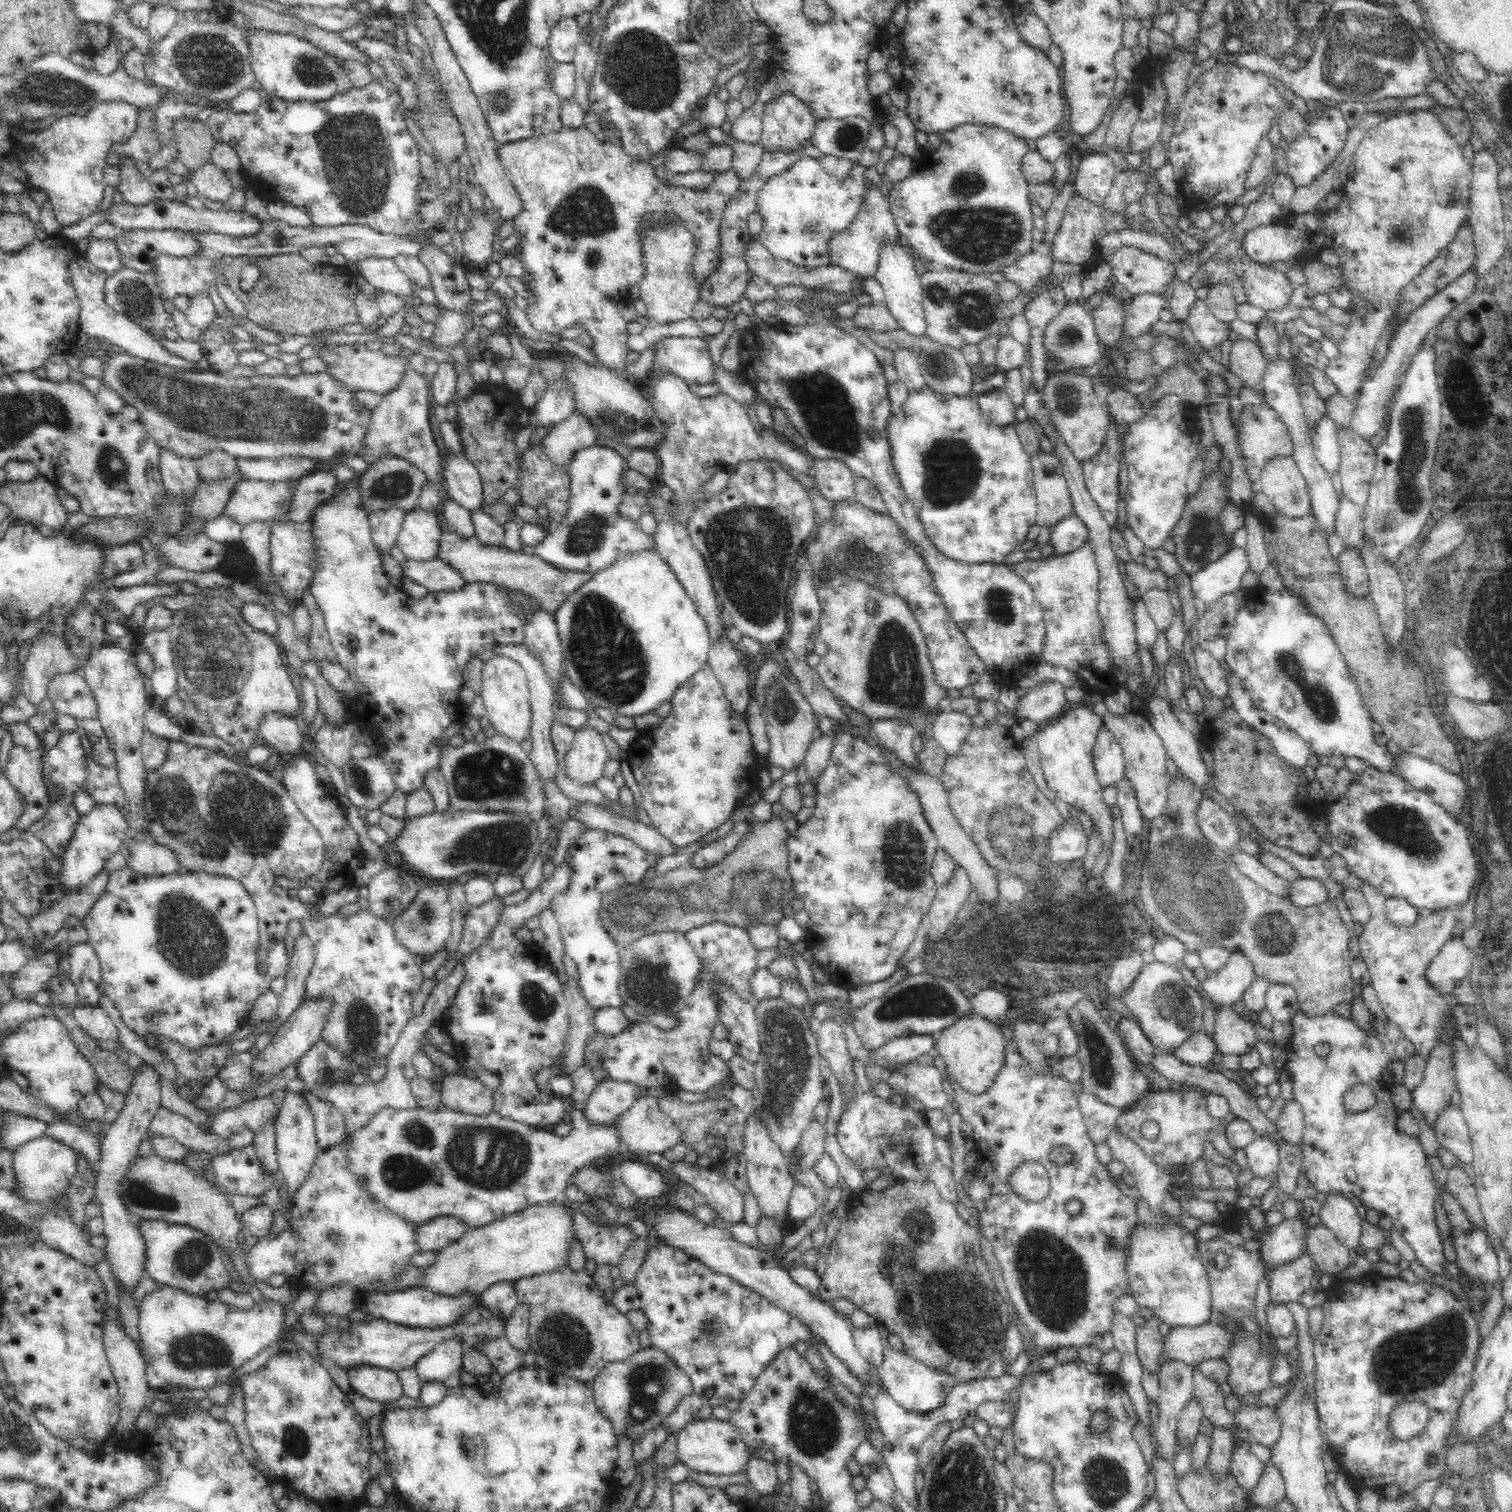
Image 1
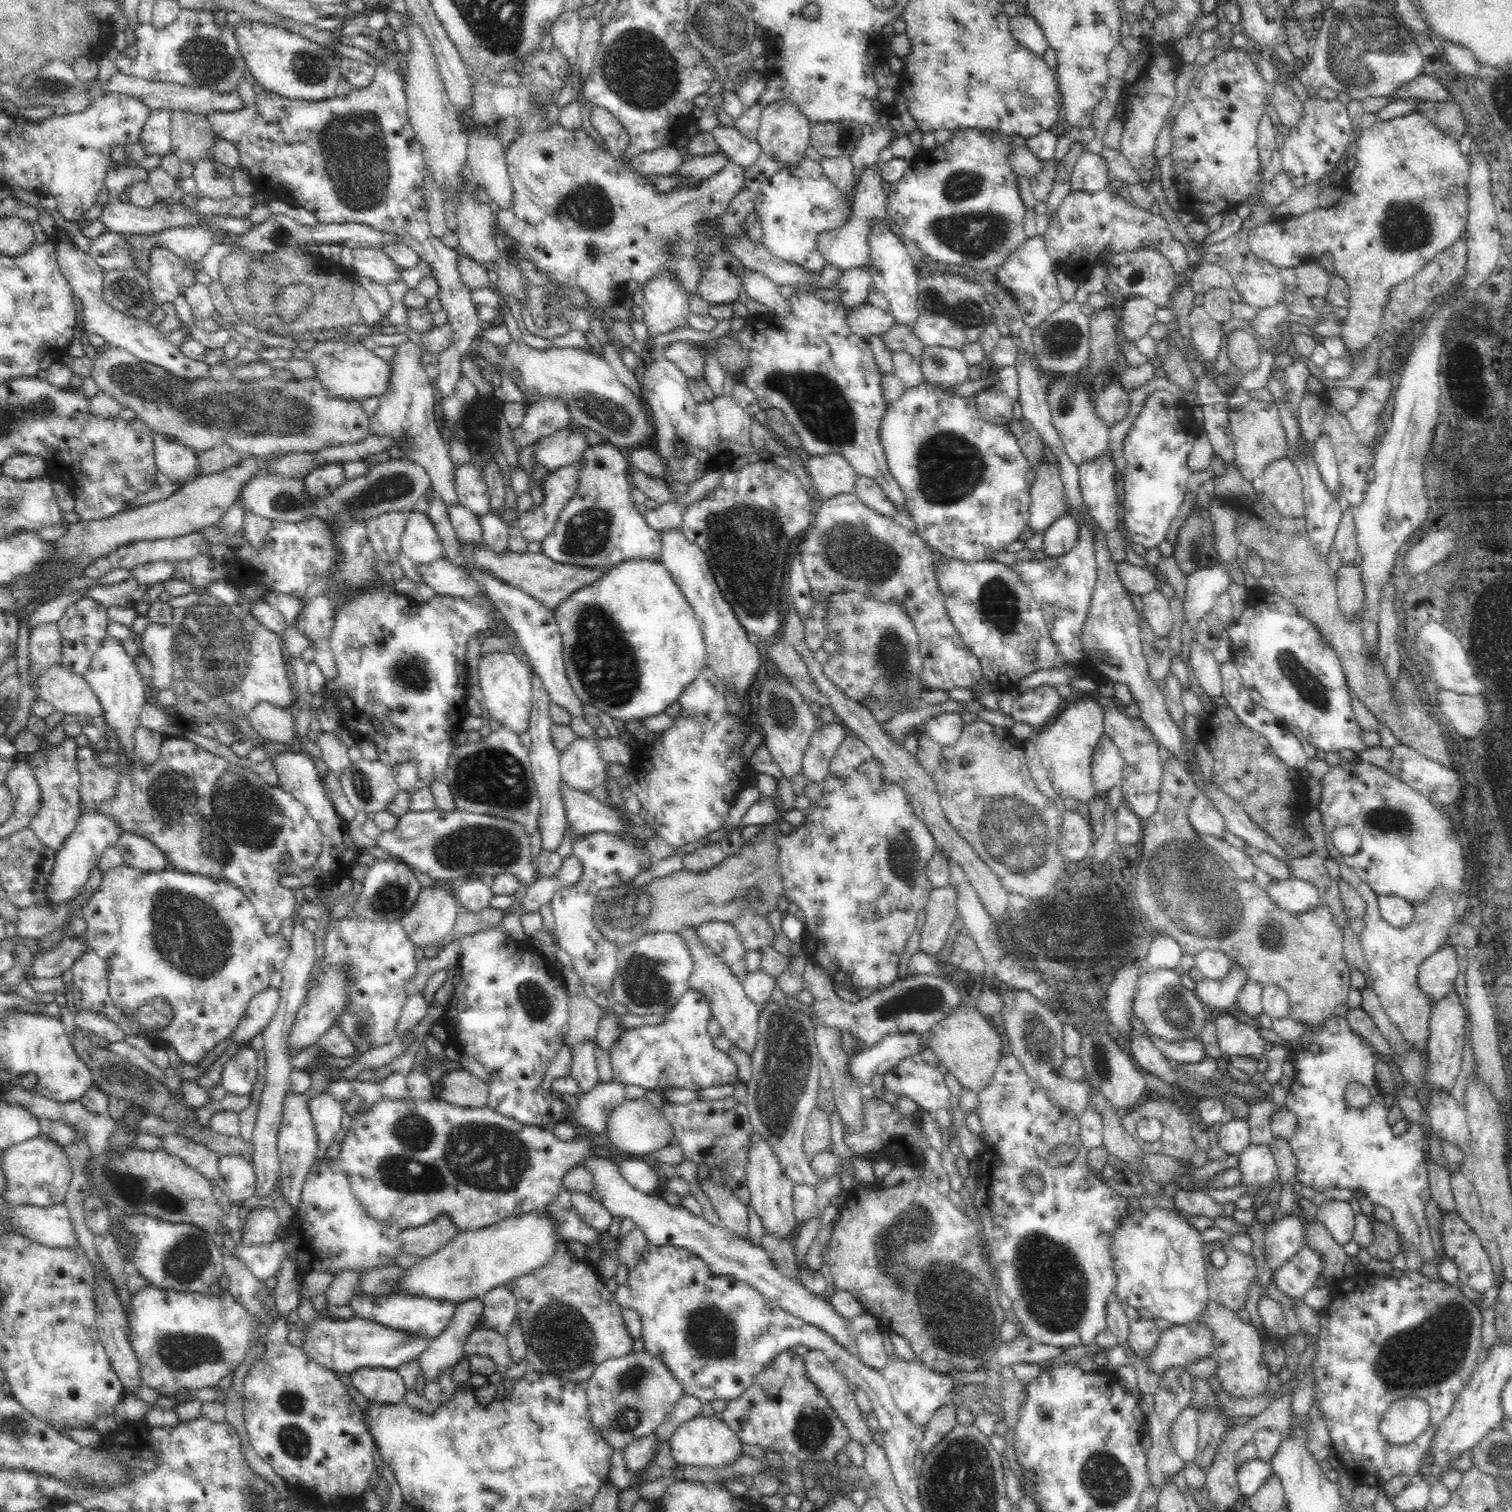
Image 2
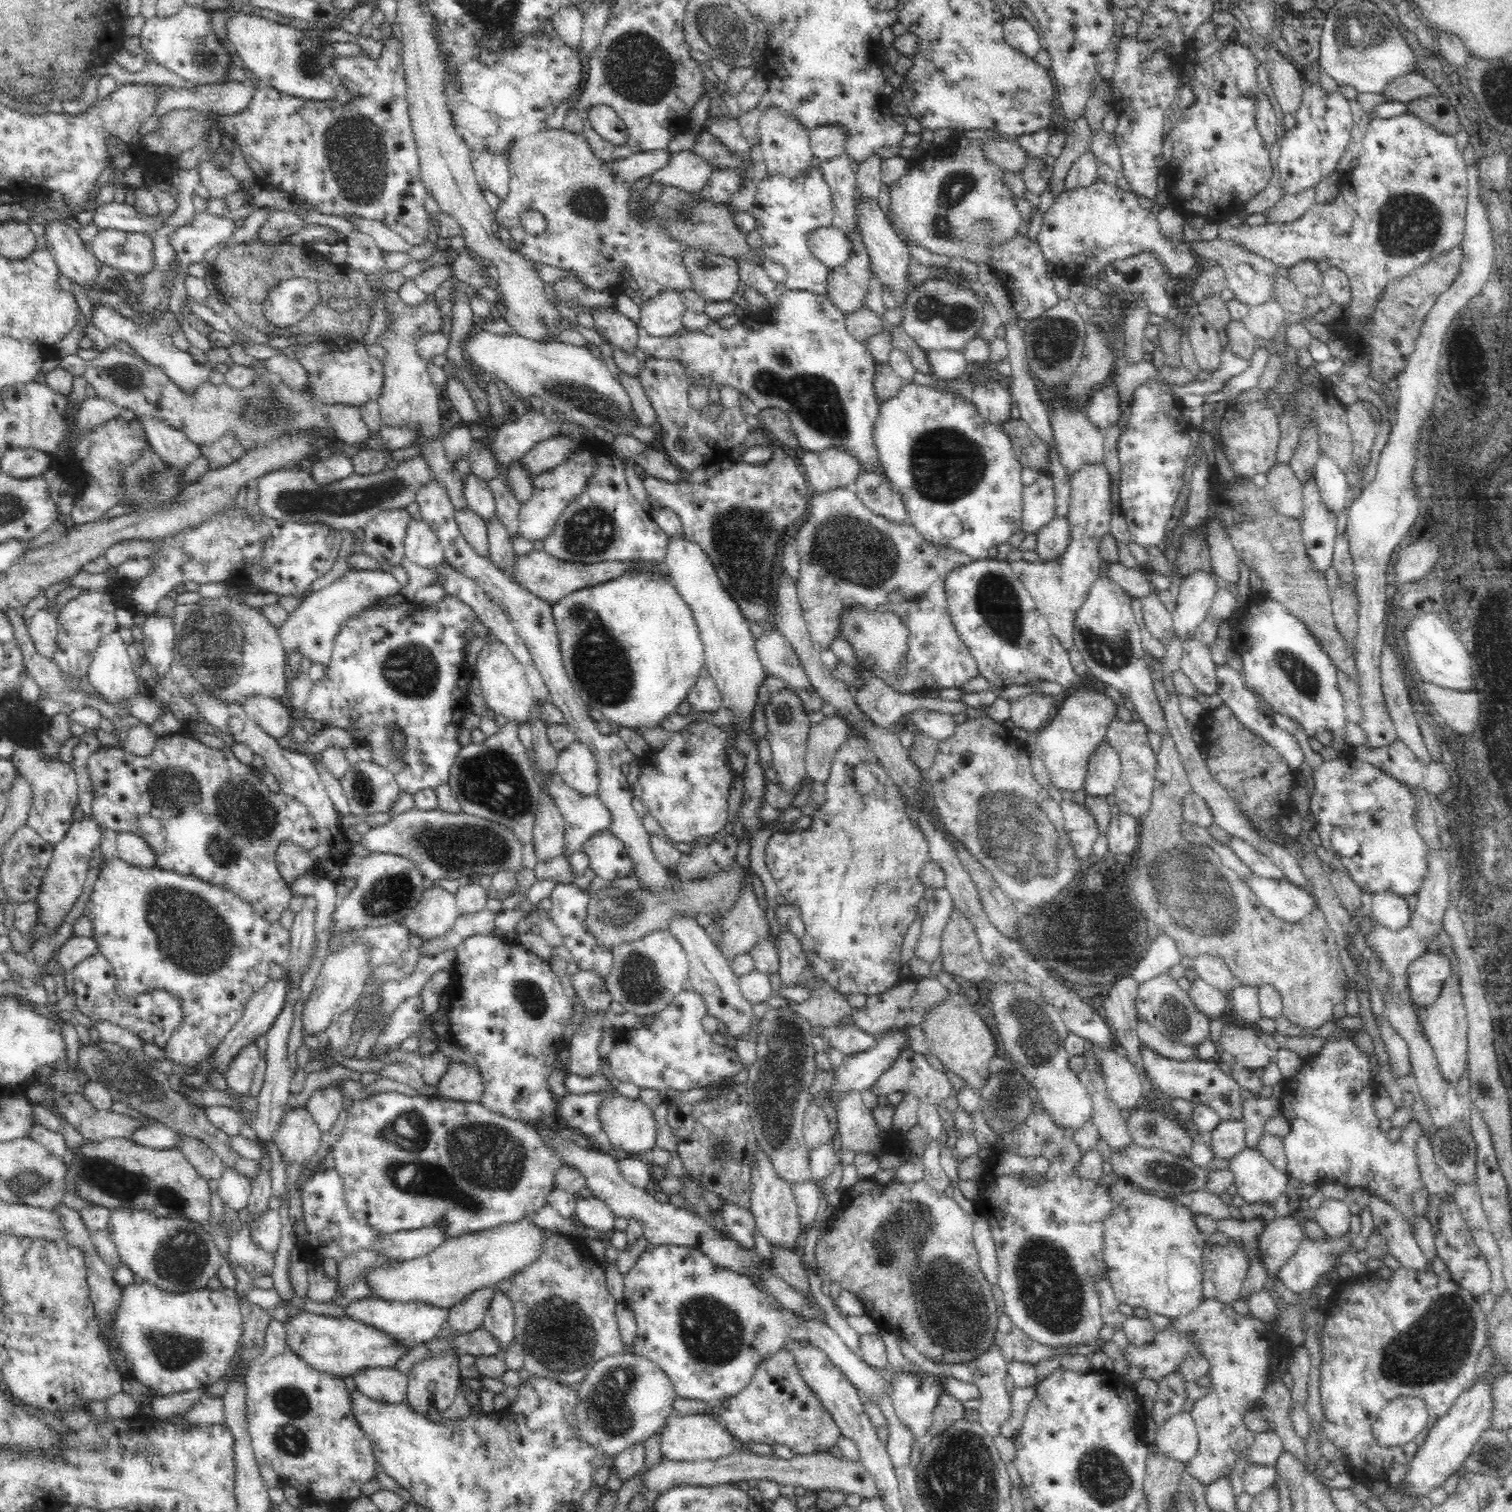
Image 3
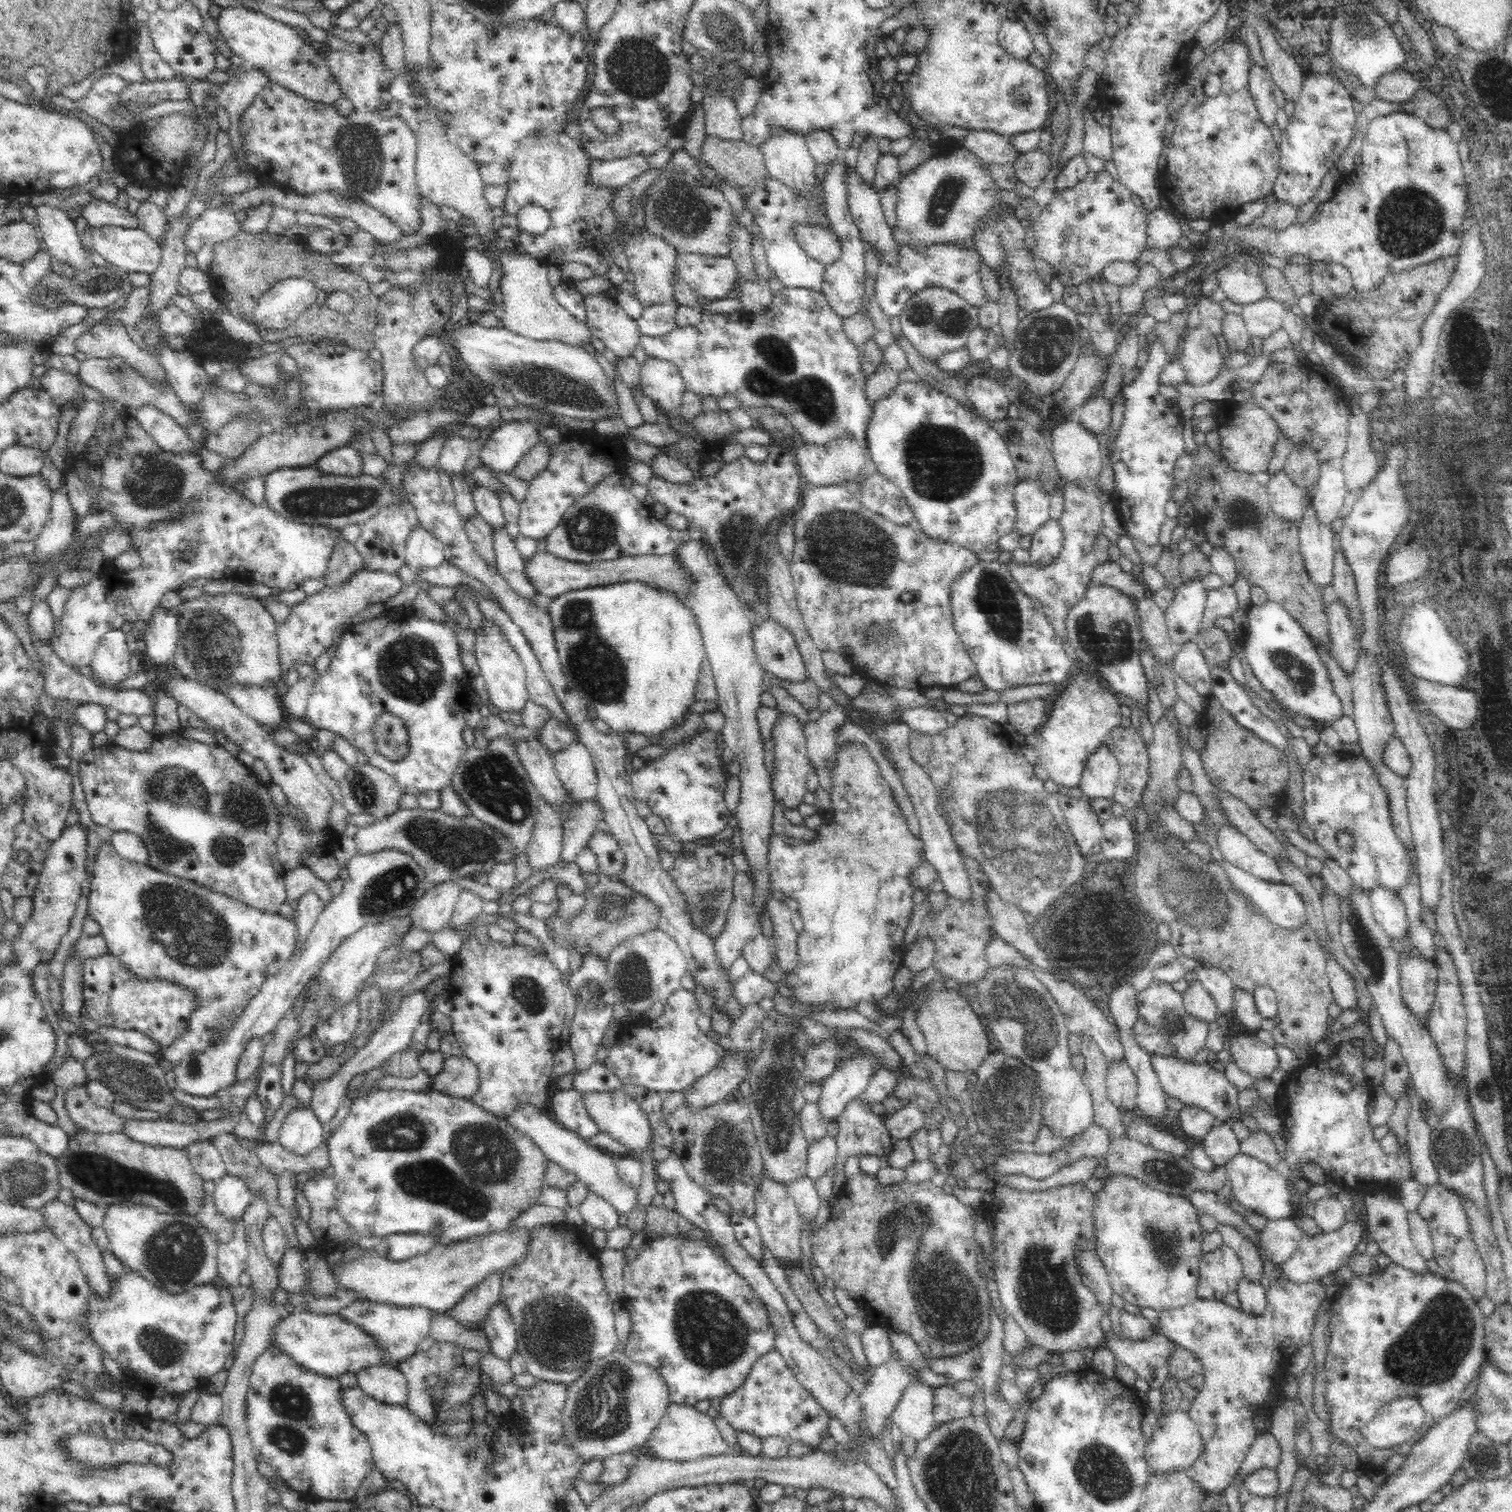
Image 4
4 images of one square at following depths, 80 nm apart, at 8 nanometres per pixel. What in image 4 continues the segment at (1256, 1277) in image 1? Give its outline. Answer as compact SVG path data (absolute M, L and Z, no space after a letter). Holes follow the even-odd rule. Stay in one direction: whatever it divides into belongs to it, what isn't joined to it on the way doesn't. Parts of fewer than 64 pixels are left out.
M1222 1244L1214 1251L1203 1252L1196 1282L1197 1298L1224 1301L1244 1276L1242 1268L1239 1255L1229 1246Z

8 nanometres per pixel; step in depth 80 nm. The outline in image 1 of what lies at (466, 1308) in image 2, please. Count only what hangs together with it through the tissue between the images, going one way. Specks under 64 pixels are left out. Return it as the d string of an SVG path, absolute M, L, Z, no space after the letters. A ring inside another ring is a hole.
M461 1336L446 1338L434 1350L422 1356L415 1364L420 1384L426 1381L444 1381L462 1367L462 1356L468 1351Z

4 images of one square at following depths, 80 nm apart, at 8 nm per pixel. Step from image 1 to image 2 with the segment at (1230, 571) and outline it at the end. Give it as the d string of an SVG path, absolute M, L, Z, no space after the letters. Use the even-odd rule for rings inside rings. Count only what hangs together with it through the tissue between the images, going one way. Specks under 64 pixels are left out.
M1214 564L1187 574L1186 592L1182 600L1184 624L1193 628L1215 606L1219 594L1228 590L1232 582L1225 570Z

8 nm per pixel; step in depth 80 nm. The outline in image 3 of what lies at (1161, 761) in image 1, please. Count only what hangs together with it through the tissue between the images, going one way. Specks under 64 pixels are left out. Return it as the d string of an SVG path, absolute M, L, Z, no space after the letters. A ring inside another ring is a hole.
M1120 717L1114 720L1106 732L1105 741L1118 753L1121 762L1121 775L1114 789L1114 800L1121 813L1135 820L1146 816L1150 810L1152 784L1155 775L1155 756L1147 739L1147 727L1141 721L1124 722Z

